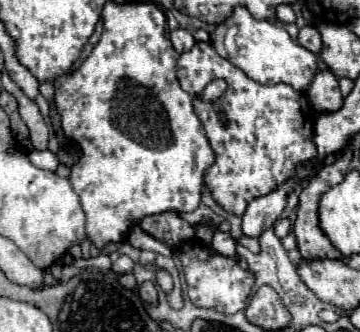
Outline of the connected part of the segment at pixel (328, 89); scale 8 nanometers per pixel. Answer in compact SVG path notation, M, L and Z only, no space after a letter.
M319 71L313 83L307 89L307 97L311 105L321 113L339 111L343 105L343 97L339 89L339 81L331 71Z

